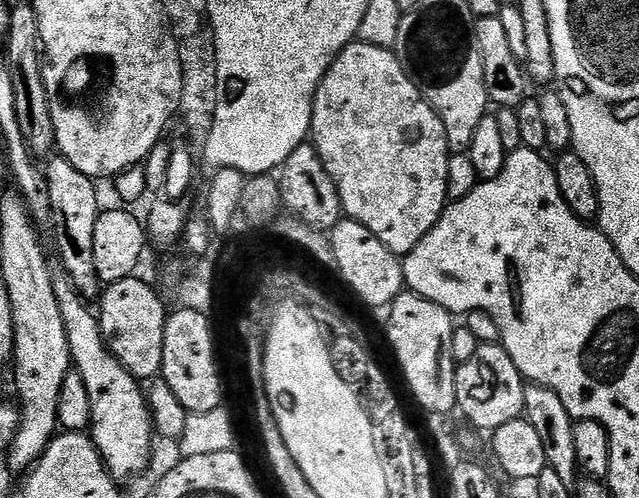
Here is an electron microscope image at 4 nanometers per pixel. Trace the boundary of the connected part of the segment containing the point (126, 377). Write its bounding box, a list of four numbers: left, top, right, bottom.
[52,276,150,478]

